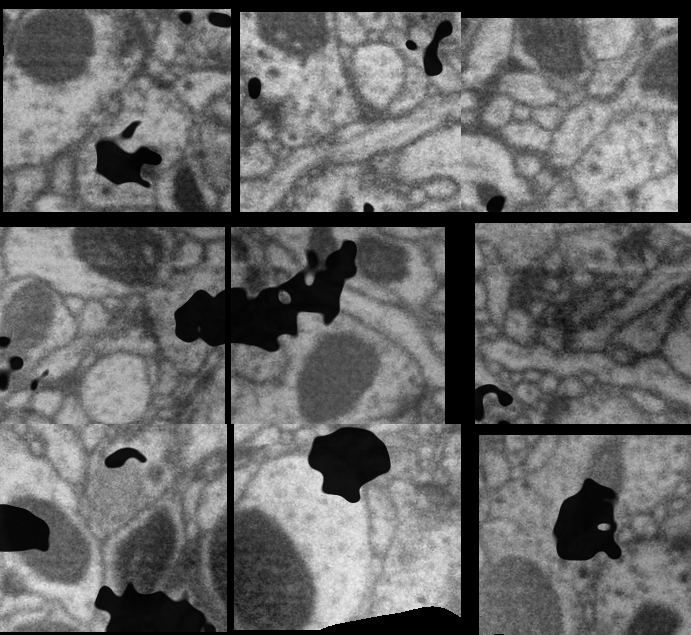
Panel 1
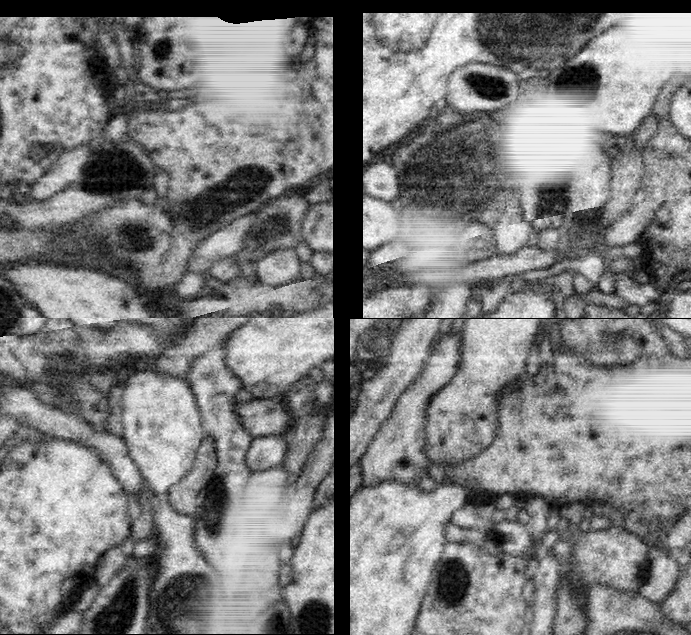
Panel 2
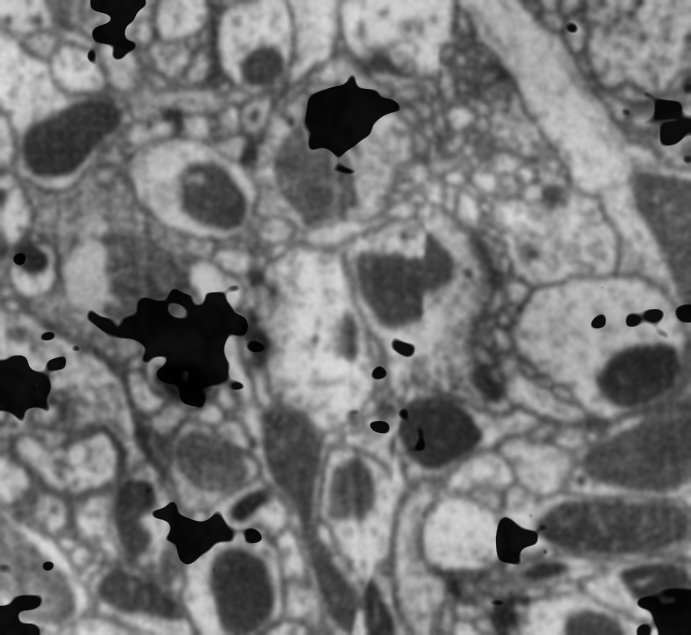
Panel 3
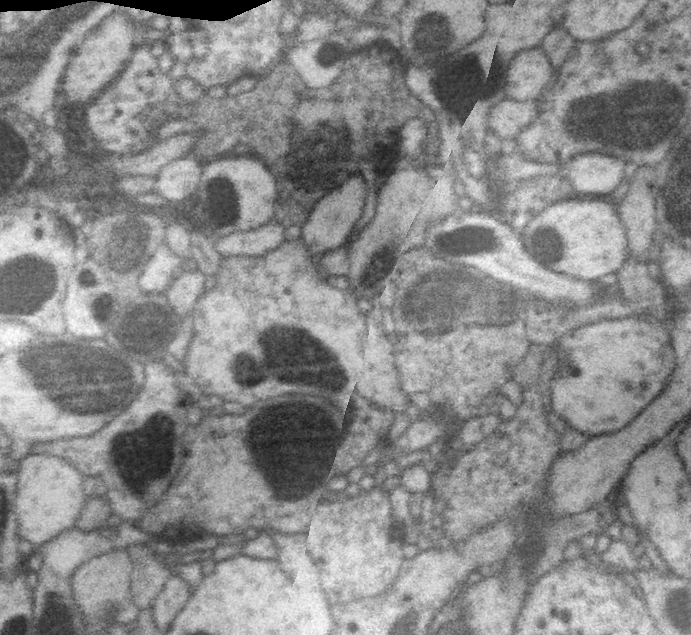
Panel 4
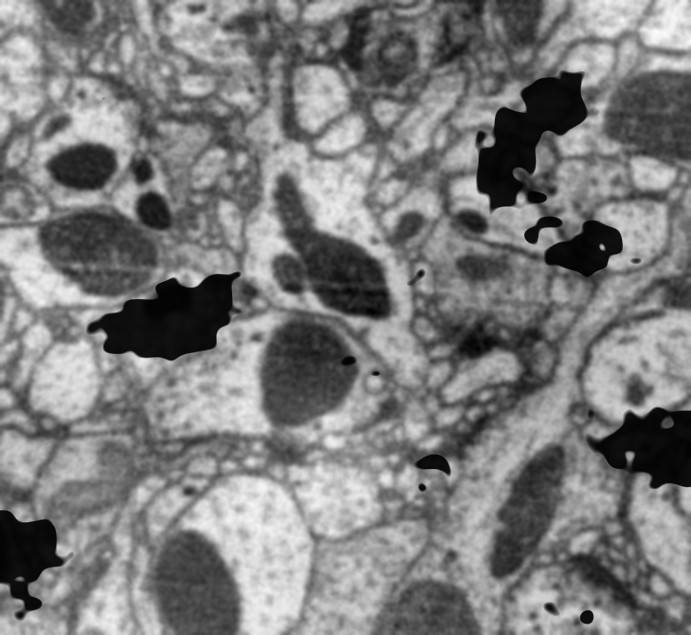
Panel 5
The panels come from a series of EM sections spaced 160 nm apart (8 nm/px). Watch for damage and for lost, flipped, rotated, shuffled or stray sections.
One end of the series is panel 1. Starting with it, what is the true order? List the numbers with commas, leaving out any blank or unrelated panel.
1, 5, 4, 3, 2

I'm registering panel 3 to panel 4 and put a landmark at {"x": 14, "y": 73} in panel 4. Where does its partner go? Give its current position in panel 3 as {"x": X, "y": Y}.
{"x": 37, "y": 576}

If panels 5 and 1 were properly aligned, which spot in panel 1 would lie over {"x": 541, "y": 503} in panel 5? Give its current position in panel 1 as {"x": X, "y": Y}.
{"x": 620, "y": 471}

